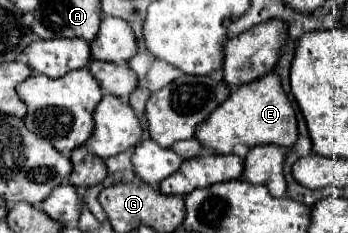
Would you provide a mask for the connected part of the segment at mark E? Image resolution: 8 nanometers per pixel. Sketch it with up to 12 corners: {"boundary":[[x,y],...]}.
{"boundary":[[279,76],[235,88],[197,126],[215,154],[291,148],[297,120]]}

